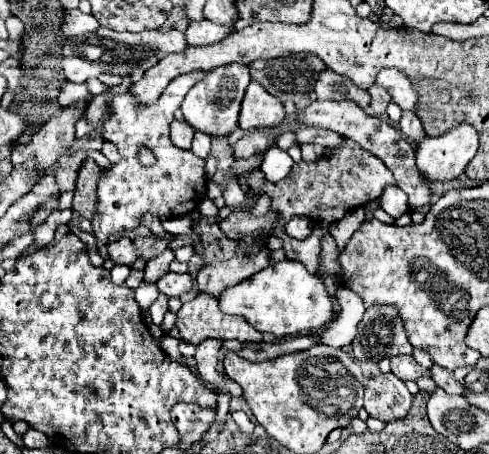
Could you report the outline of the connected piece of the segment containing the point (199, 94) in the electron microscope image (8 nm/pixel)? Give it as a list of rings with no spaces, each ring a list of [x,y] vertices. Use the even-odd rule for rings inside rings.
[[[220,65],[218,69],[208,71],[206,77],[188,91],[182,103],[184,119],[194,129],[204,131],[208,135],[230,135],[238,127],[238,111],[248,83],[250,83],[248,65]]]

